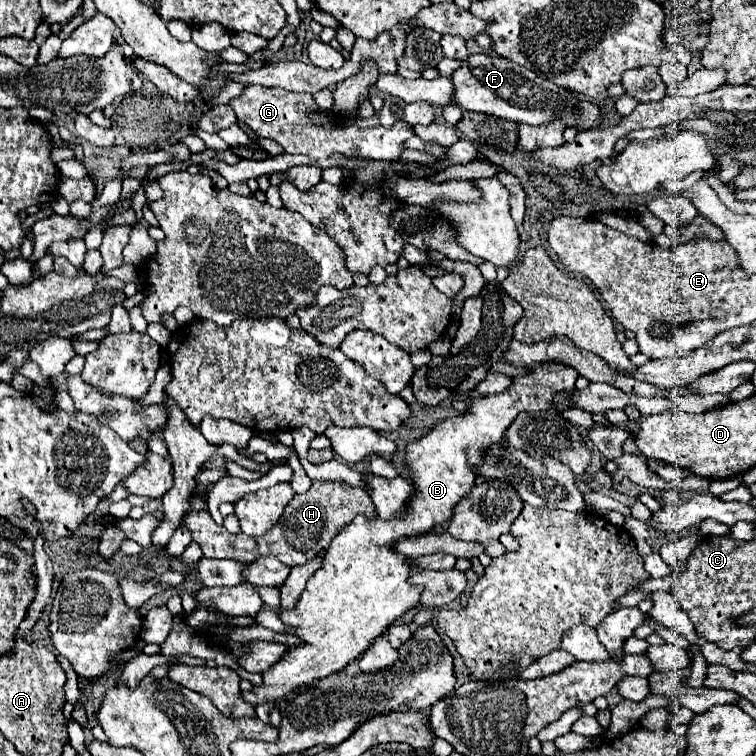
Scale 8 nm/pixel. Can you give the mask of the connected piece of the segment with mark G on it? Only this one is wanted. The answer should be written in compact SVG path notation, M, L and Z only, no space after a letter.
M253 84L251 88L245 88L245 92L231 100L231 108L235 110L237 118L253 128L257 136L273 138L277 140L285 152L289 154L305 154L309 158L327 158L333 152L341 152L345 156L359 156L359 158L371 158L371 160L397 160L403 154L403 144L415 134L411 124L397 122L393 128L367 128L359 130L357 126L341 128L341 124L333 118L327 126L315 126L307 120L309 112L319 110L311 94L297 94L287 92L283 88L263 88L259 84Z

